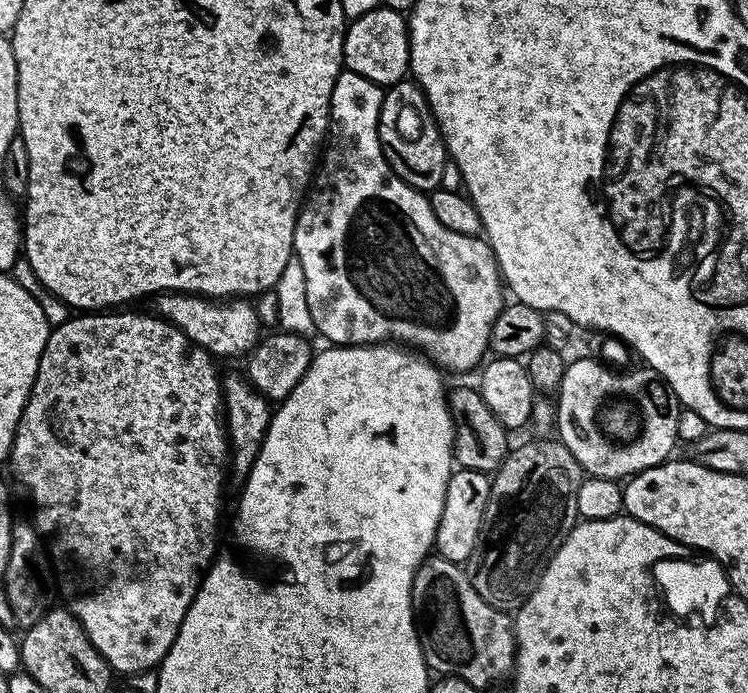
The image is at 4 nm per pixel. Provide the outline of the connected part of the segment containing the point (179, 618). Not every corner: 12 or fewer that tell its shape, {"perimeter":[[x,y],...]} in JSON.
{"perimeter":[[49,331],[10,453],[66,607],[155,669],[216,548],[212,353]]}

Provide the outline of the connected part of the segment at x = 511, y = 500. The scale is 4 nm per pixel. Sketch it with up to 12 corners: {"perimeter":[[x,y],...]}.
{"perimeter":[[556,438],[491,477],[470,586],[528,601],[578,522],[580,463]]}

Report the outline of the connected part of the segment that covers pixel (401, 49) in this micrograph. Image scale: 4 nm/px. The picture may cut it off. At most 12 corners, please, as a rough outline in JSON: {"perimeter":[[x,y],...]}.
{"perimeter":[[381,6],[347,25],[347,71],[387,86],[409,75],[405,13]]}

